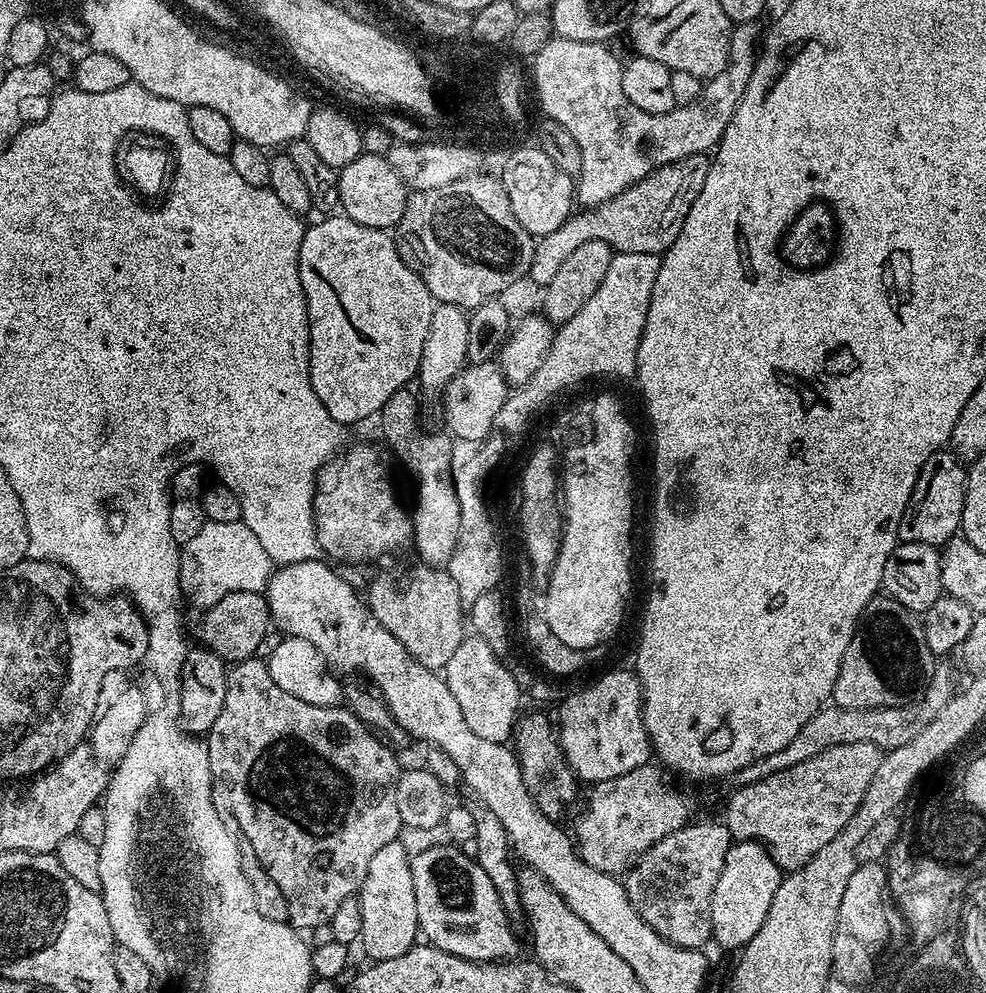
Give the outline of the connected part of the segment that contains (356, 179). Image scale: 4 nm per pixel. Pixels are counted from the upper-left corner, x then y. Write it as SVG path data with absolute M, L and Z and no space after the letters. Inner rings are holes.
M361 152L354 162L339 169L338 194L343 215L354 222L371 228L395 229L408 205L409 189L405 188L402 178L394 174L387 156L375 156Z

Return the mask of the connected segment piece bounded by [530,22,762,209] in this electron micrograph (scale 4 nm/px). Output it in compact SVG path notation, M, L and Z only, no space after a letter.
M753 22L750 24L738 24L732 29L732 41L730 42L730 58L726 70L722 70L722 74L718 74L713 80L707 81L704 85L704 95L699 100L687 106L677 106L671 112L655 116L654 114L646 114L646 110L638 110L638 106L634 106L630 102L630 98L626 98L626 94L622 91L622 60L621 57L612 56L612 52L608 49L609 45L604 42L593 42L590 40L561 40L559 38L549 39L548 44L539 52L531 61L532 78L530 74L530 84L536 87L536 100L540 103L540 108L544 111L543 115L549 120L558 122L562 126L566 126L566 130L570 130L570 135L574 137L574 142L578 142L578 150L582 150L582 170L574 184L574 196L577 201L580 200L585 209L596 207L598 204L606 203L610 198L614 198L618 194L622 194L622 190L626 190L634 182L638 182L642 178L646 178L654 170L658 170L664 164L669 164L675 160L681 160L687 156L698 156L708 154L719 145L722 134L726 130L726 126L730 122L730 118L734 118L734 110L738 106L738 102L742 102L742 94L746 94L746 86L750 86L750 74L754 74L754 66L758 55L758 41L762 36L761 25Z

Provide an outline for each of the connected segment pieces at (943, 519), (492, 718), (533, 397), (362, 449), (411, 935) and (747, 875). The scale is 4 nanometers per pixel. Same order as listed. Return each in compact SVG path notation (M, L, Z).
M941 450L926 458L926 466L920 468L918 478L914 482L914 490L900 519L900 540L905 544L947 544L961 531L960 523L967 489L968 473L965 465L957 460L951 451Z
M472 634L462 641L458 650L454 650L442 675L450 686L450 694L454 694L458 706L462 706L462 718L466 718L466 726L470 726L470 730L474 730L478 738L502 744L513 739L514 729L521 715L522 687L513 676L513 669L507 668L500 660L503 659L497 652L490 650L486 642Z
M616 252L610 262L610 270L606 270L606 278L602 278L602 286L594 290L594 298L590 298L590 302L586 302L574 318L555 329L546 358L536 373L509 395L500 411L499 423L505 424L512 432L526 427L532 415L551 396L591 376L635 377L638 346L646 326L646 314L654 294L654 278L658 278L659 269L660 256Z
M356 444L347 448L321 468L312 513L316 516L316 537L321 553L332 562L345 560L343 563L348 566L364 566L367 560L380 560L399 544L409 543L412 518L409 509L404 509L396 497L396 488L388 473L388 460L384 457L385 449L375 448L372 444Z
M399 839L390 841L382 846L382 850L378 850L378 854L374 854L370 861L370 870L366 870L358 899L362 906L362 930L358 944L359 947L364 947L369 961L398 958L414 947L420 932L418 902L414 898L412 862Z
M741 840L733 843L726 856L722 874L718 877L718 886L714 886L712 903L712 934L715 943L724 948L742 950L758 934L762 922L766 922L766 913L782 879L782 869L776 864L771 852L755 840Z

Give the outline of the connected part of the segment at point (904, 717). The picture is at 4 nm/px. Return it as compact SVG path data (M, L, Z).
M943 670L937 671L928 683L923 696L911 704L894 706L893 708L837 708L825 706L820 709L802 730L798 730L798 738L794 742L782 746L775 754L766 754L766 758L755 760L741 772L736 773L734 780L737 785L753 784L762 778L770 778L770 774L778 774L782 770L790 770L790 766L798 766L798 762L806 762L806 758L814 758L814 754L822 754L822 750L830 750L830 746L850 746L850 742L870 742L885 753L903 746L916 734L921 733L926 725L934 719L940 710L954 695L952 680Z

